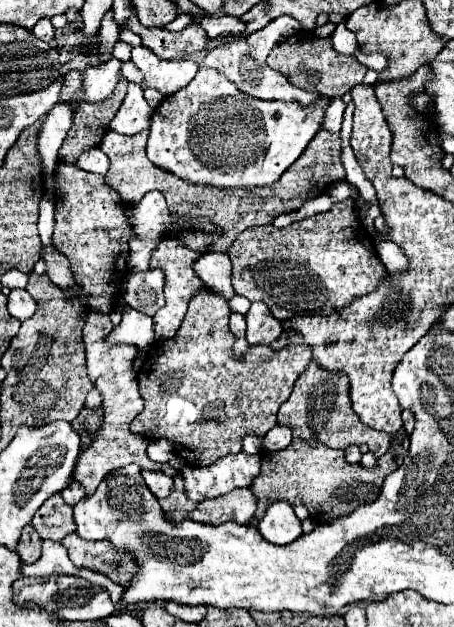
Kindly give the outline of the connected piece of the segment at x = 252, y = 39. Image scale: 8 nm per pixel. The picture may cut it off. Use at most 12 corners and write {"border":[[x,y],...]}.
{"border":[[280,16],[262,30],[212,48],[204,66],[254,98],[312,104],[266,64],[300,24]]}

